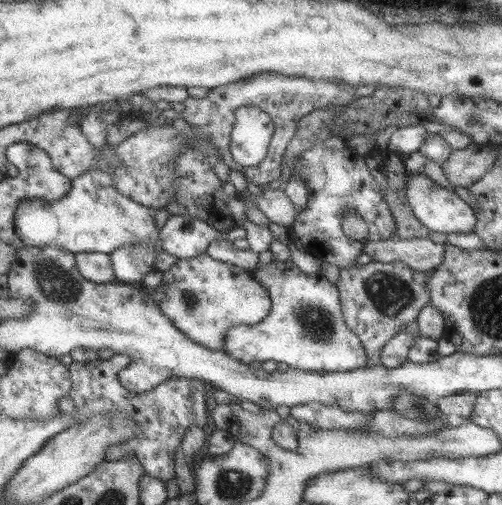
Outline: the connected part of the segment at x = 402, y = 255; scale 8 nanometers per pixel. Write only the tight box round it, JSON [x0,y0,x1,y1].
[365,237,445,271]

